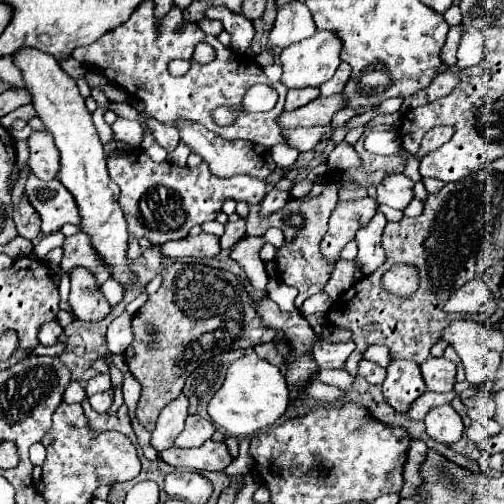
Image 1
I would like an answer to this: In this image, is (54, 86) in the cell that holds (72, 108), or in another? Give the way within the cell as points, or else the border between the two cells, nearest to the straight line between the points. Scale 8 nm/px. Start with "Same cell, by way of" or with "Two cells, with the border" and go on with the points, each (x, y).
Same cell, by way of (62, 101)

